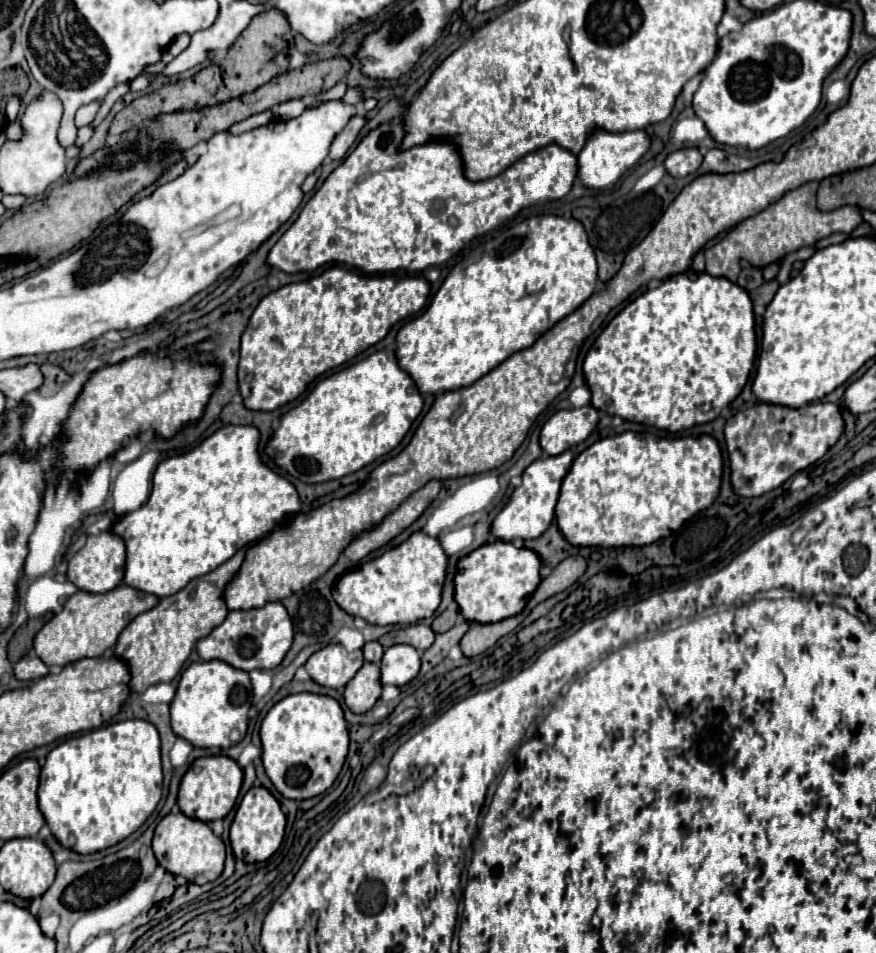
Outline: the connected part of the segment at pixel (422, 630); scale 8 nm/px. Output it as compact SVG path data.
M416 623L416 625L408 625L402 629L394 629L386 635L382 635L378 641L382 643L382 647L392 647L398 643L406 643L412 645L418 653L424 653L432 643L434 643L434 631L428 625Z

